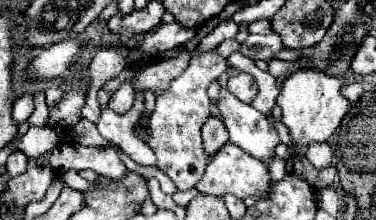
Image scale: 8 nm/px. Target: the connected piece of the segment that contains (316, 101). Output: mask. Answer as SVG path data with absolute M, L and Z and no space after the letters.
M299 69L285 79L277 103L283 109L281 121L289 127L295 141L295 151L299 155L307 151L307 145L311 141L327 141L341 125L345 113L349 113L351 103L341 95L343 85L343 77L329 77L319 69Z

